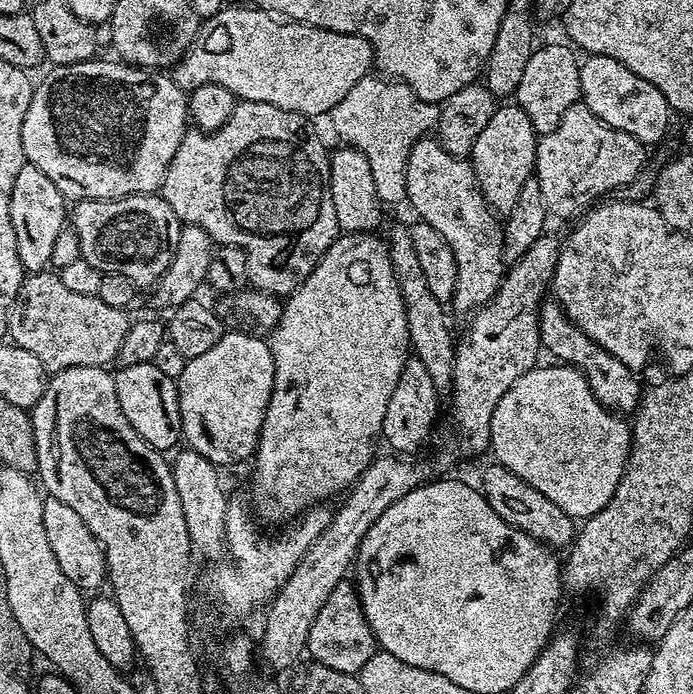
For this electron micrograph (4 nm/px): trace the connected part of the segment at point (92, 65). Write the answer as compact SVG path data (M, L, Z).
M97 58L77 64L61 64L49 67L47 69L49 72L41 80L38 80L38 83L33 87L30 106L26 110L26 118L22 118L22 150L25 161L38 170L42 170L42 174L46 174L46 178L50 178L50 182L54 182L54 186L58 186L62 195L72 202L78 200L113 200L119 196L155 193L163 185L166 170L182 142L184 133L190 128L188 96L173 82L171 75L161 74L156 70L137 68L130 64L117 62L115 59L112 60Z

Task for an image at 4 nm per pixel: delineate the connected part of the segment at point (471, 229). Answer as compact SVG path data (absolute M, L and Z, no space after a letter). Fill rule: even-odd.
M425 138L410 150L410 158L406 162L406 194L407 203L417 212L419 219L425 224L434 226L442 238L446 238L446 246L454 250L454 262L458 266L456 289L450 301L456 312L475 313L491 302L494 294L504 281L506 261L504 259L504 226L501 217L493 212L486 202L482 190L478 186L478 178L472 169L471 159L450 154L440 144L439 139Z

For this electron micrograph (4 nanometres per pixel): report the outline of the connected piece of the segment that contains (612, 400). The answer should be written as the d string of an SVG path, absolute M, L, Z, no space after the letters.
M555 298L545 299L540 305L540 347L546 350L552 356L557 356L557 361L563 362L568 366L579 368L580 373L586 378L586 382L592 390L594 396L602 402L604 408L610 408L617 414L632 414L640 406L640 398L642 395L642 383L637 373L630 367L626 366L626 362L622 362L618 358L614 358L614 354L610 354L610 350L602 350L602 346L598 346L598 342L594 342L594 338L586 335L578 325L566 314L566 310L560 305L560 301Z

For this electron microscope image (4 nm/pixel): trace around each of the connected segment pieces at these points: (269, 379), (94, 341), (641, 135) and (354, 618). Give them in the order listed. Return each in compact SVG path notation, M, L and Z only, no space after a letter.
M225 331L224 336L214 342L213 348L206 350L206 354L198 354L198 358L184 361L184 369L176 381L180 430L187 447L217 466L251 461L256 454L256 443L260 440L266 406L273 390L274 358L269 341L251 332Z
M45 270L43 272L34 272L25 275L22 286L10 306L10 310L8 311L8 336L10 337L11 343L22 346L22 350L30 350L30 354L36 355L38 362L42 362L44 367L53 373L58 373L64 368L73 368L74 366L94 366L95 368L99 368L101 366L111 365L115 361L118 350L122 346L122 338L126 338L126 334L128 333L128 325L130 323L130 316L127 316L128 314L125 309L106 306L106 302L102 302L100 296L87 296L86 294L77 294L75 290L69 290L62 283L59 275L55 271Z
M588 56L581 63L580 99L602 122L630 134L645 146L658 143L668 132L670 109L662 90L609 56Z
M345 578L334 586L330 598L318 610L318 618L314 618L314 626L310 626L307 655L322 666L330 666L330 670L342 670L342 674L357 675L366 662L378 650L374 634L370 630L370 622L366 622L366 614L362 610L360 596L351 579Z

